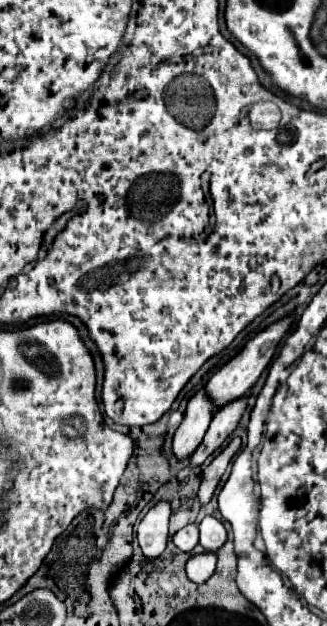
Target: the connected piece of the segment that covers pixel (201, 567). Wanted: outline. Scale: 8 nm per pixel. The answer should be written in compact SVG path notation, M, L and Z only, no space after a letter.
M201 553L201 555L193 555L187 561L187 577L193 583L205 583L213 573L215 573L215 563L217 557L213 553Z

